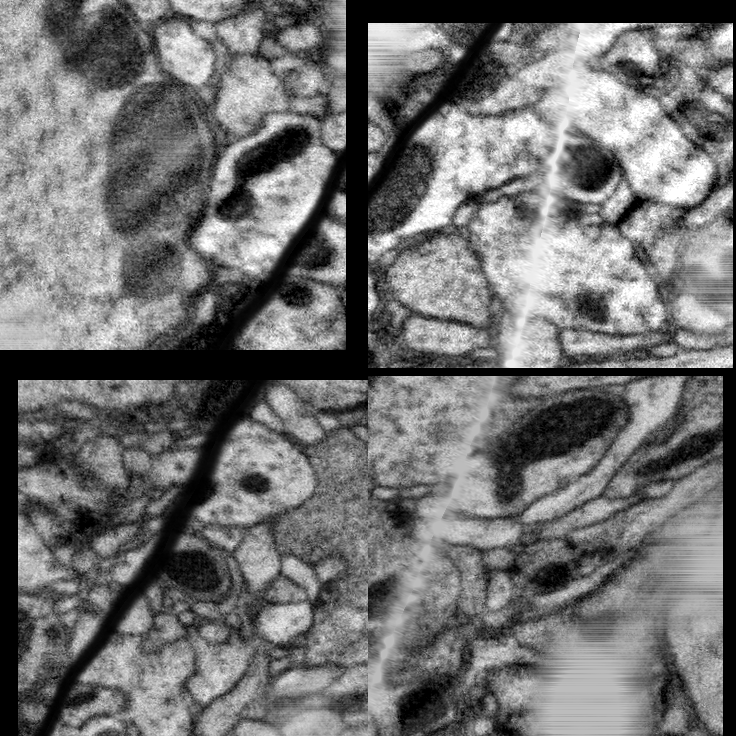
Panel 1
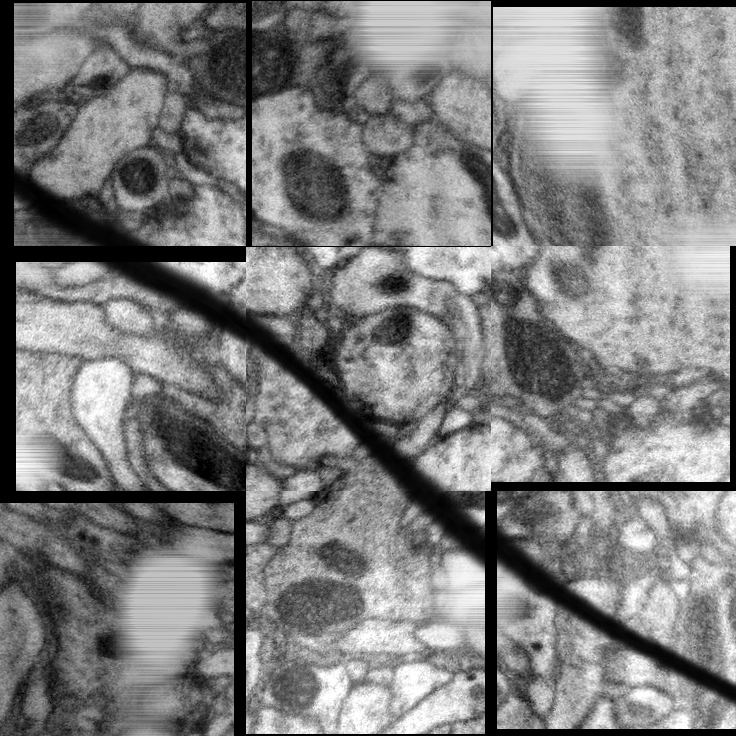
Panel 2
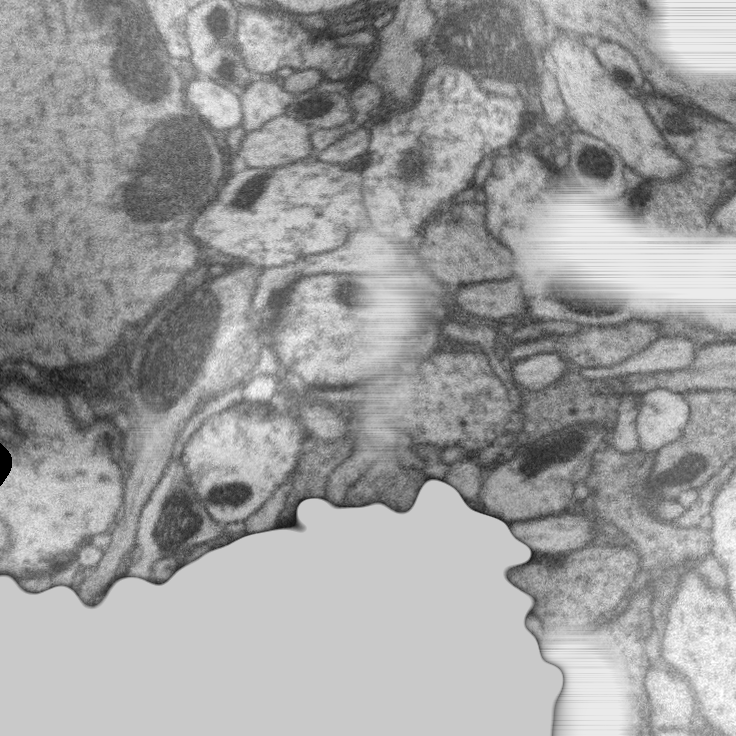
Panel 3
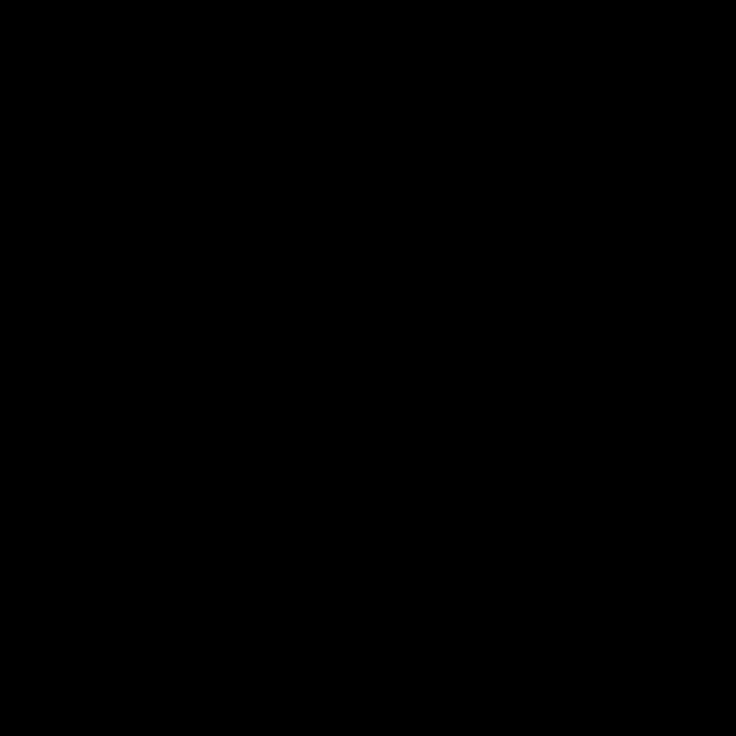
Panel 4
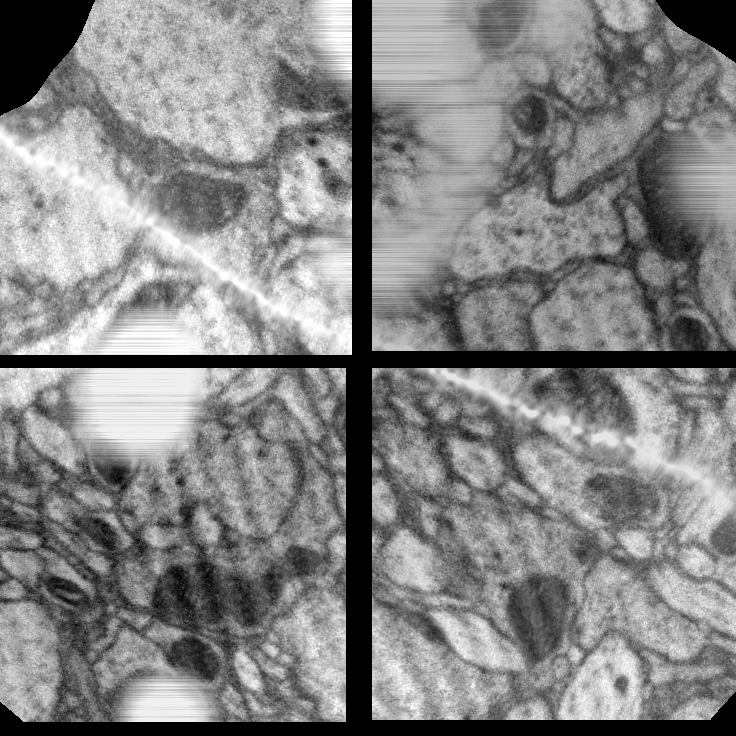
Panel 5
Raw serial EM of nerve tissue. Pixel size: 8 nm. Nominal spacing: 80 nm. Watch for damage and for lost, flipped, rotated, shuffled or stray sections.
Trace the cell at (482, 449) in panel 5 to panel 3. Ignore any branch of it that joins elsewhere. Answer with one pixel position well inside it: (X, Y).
(539, 373)

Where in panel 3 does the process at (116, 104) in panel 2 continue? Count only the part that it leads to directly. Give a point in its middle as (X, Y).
(595, 102)

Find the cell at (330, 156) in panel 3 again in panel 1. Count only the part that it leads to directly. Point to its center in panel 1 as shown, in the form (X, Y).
(341, 132)

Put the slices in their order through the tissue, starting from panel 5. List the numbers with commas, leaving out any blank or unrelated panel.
5, 3, 2, 1

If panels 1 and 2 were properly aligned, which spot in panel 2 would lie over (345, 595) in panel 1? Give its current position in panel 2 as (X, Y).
(408, 543)

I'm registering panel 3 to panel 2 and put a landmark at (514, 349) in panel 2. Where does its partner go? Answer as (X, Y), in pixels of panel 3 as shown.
(210, 327)

